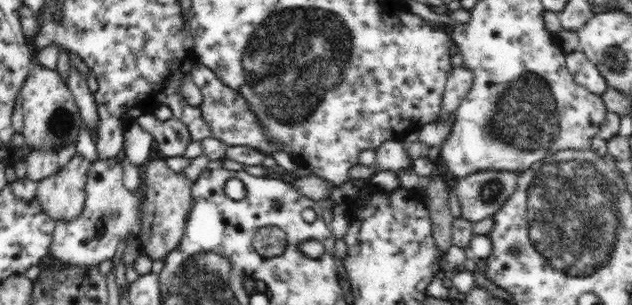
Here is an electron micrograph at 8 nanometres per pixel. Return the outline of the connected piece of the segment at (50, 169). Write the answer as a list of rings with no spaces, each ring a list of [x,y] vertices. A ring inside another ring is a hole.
[[[76,145],[61,147],[59,151],[32,149],[24,159],[27,164],[26,177],[37,183],[43,178],[58,172],[76,154]]]

